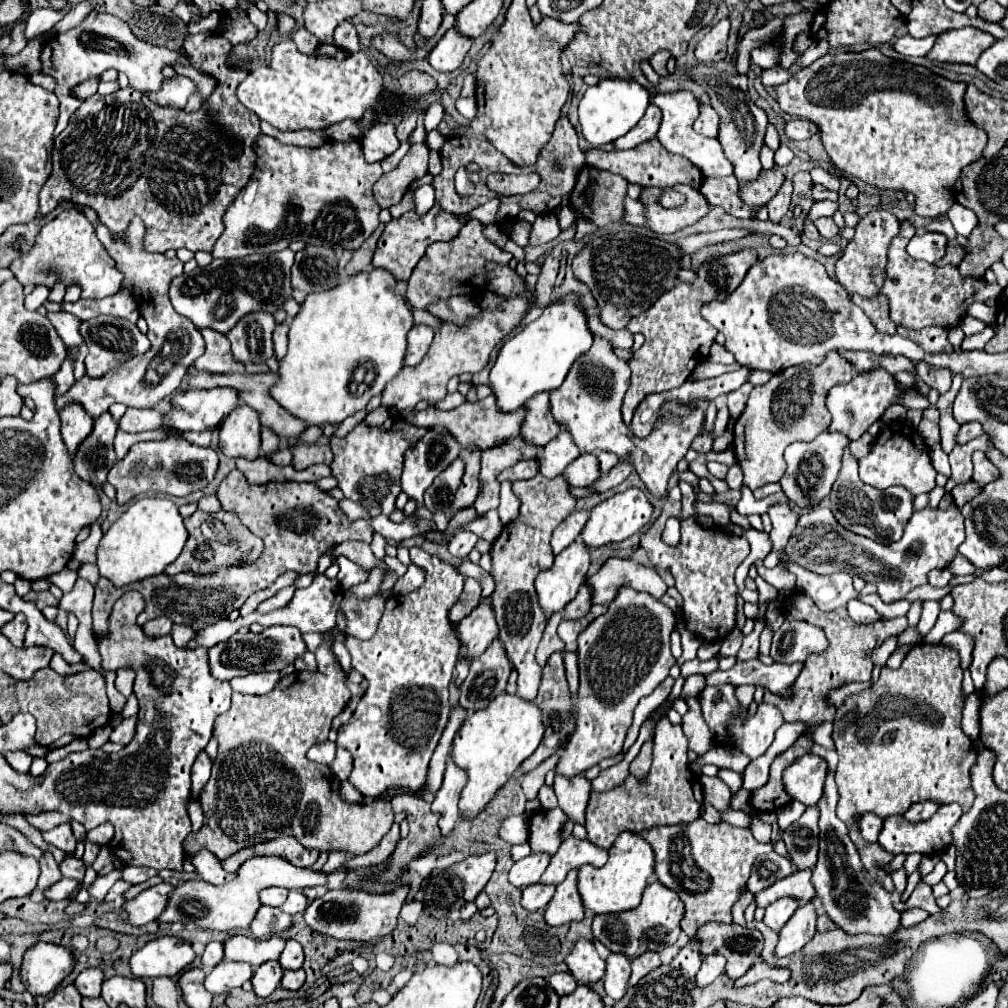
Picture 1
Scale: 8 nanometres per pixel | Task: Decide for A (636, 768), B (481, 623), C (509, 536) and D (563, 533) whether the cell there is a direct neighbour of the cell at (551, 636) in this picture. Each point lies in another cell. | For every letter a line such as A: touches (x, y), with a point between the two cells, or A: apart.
A: apart
B: apart
C: touches (537, 646)
D: apart

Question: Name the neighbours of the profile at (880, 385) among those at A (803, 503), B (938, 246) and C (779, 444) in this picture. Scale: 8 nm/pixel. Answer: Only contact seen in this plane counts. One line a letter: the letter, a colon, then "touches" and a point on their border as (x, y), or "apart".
A: touches (841, 434)
B: apart
C: touches (826, 399)

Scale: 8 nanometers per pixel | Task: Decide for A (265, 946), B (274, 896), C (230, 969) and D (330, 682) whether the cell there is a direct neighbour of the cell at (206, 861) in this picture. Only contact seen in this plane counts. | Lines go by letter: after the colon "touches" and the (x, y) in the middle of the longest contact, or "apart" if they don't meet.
A: apart
B: apart
C: apart
D: touches (209, 852)

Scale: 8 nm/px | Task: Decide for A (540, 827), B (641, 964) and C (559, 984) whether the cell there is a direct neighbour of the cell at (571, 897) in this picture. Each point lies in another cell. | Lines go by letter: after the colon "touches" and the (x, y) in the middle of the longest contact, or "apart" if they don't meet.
A: apart
B: apart
C: apart

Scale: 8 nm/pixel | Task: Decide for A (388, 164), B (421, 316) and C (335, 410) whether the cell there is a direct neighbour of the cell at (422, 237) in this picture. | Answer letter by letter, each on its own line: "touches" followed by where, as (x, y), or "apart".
A: apart
B: apart
C: touches (386, 270)

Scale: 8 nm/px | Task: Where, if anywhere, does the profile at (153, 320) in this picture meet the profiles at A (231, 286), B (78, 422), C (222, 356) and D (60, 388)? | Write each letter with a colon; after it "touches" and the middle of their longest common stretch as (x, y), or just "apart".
A: touches (173, 306)
B: touches (82, 409)
C: touches (204, 348)
D: touches (66, 390)

